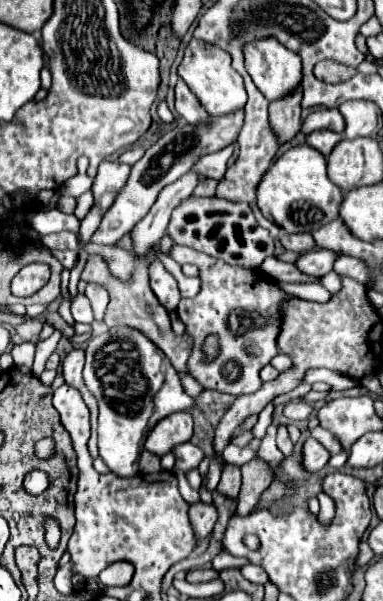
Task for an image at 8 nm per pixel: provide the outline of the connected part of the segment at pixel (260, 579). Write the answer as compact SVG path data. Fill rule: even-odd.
M246 564L242 568L242 576L254 584L266 584L268 582L268 576L266 572L260 568L260 566L254 566L254 564Z

